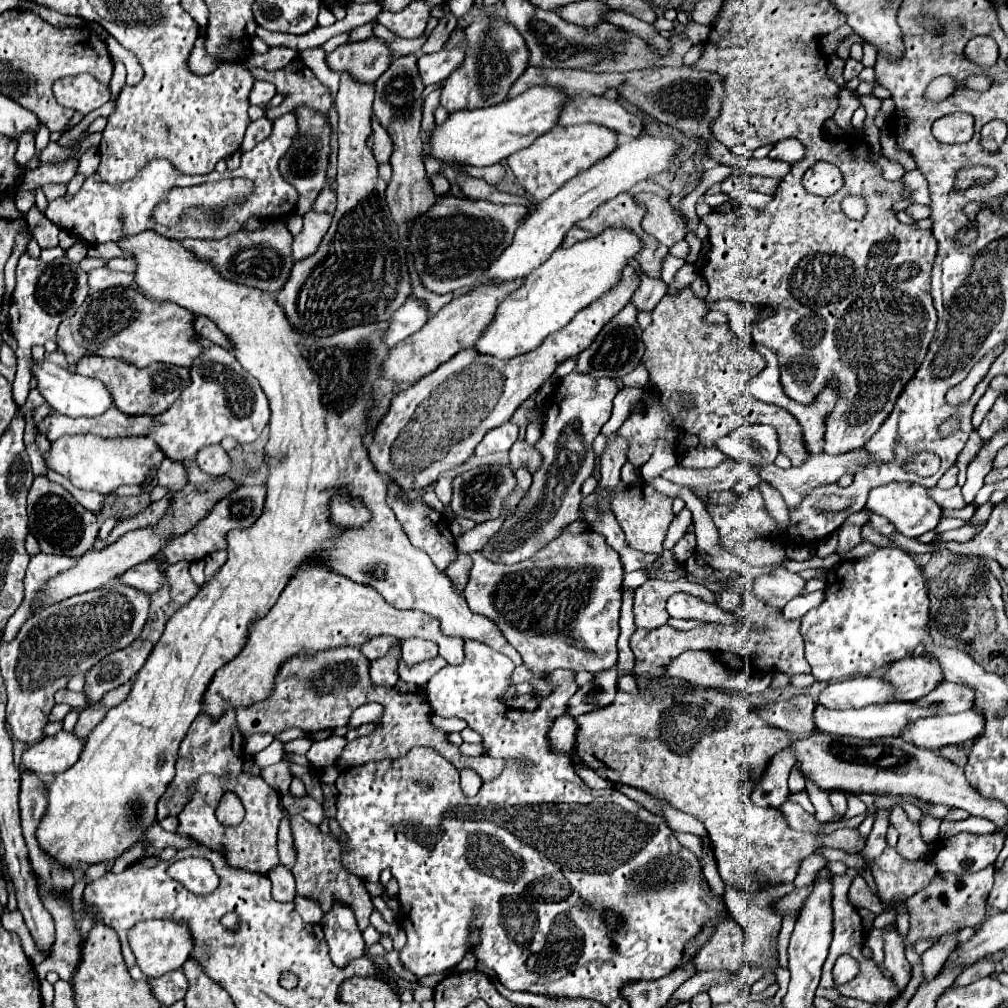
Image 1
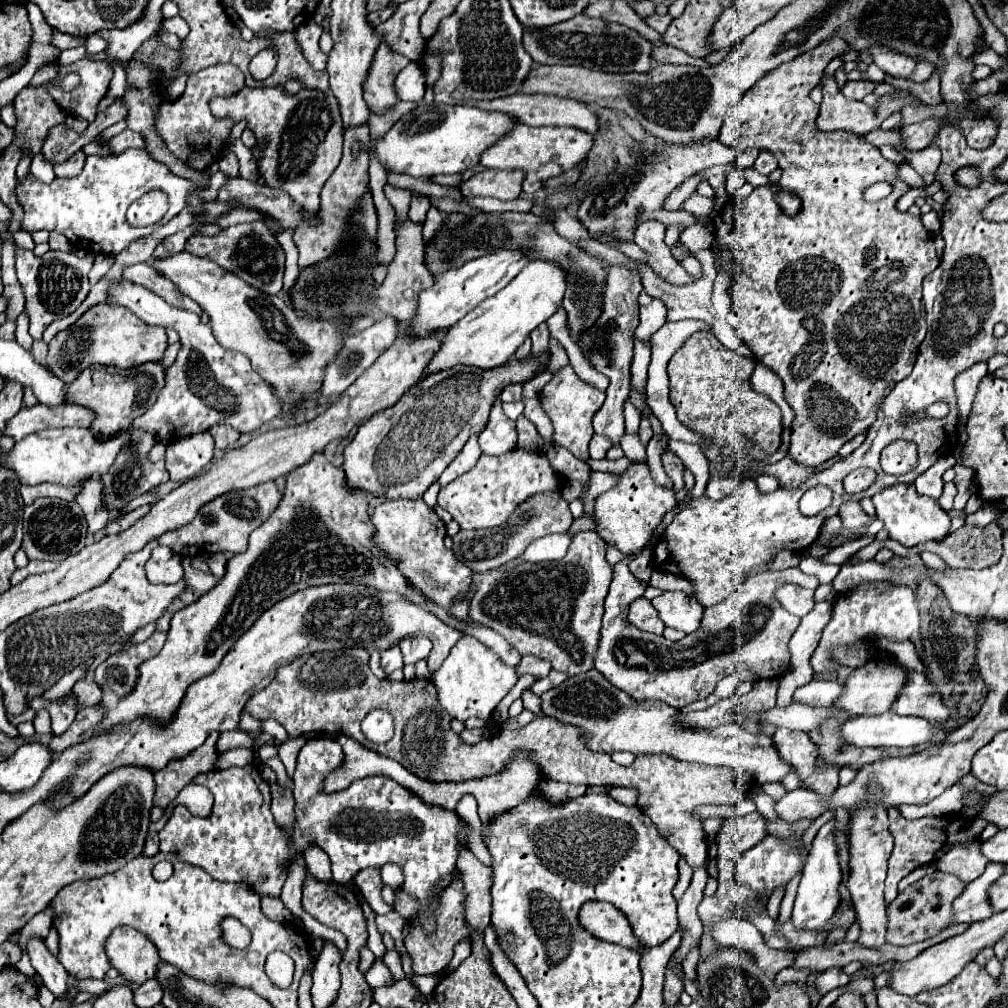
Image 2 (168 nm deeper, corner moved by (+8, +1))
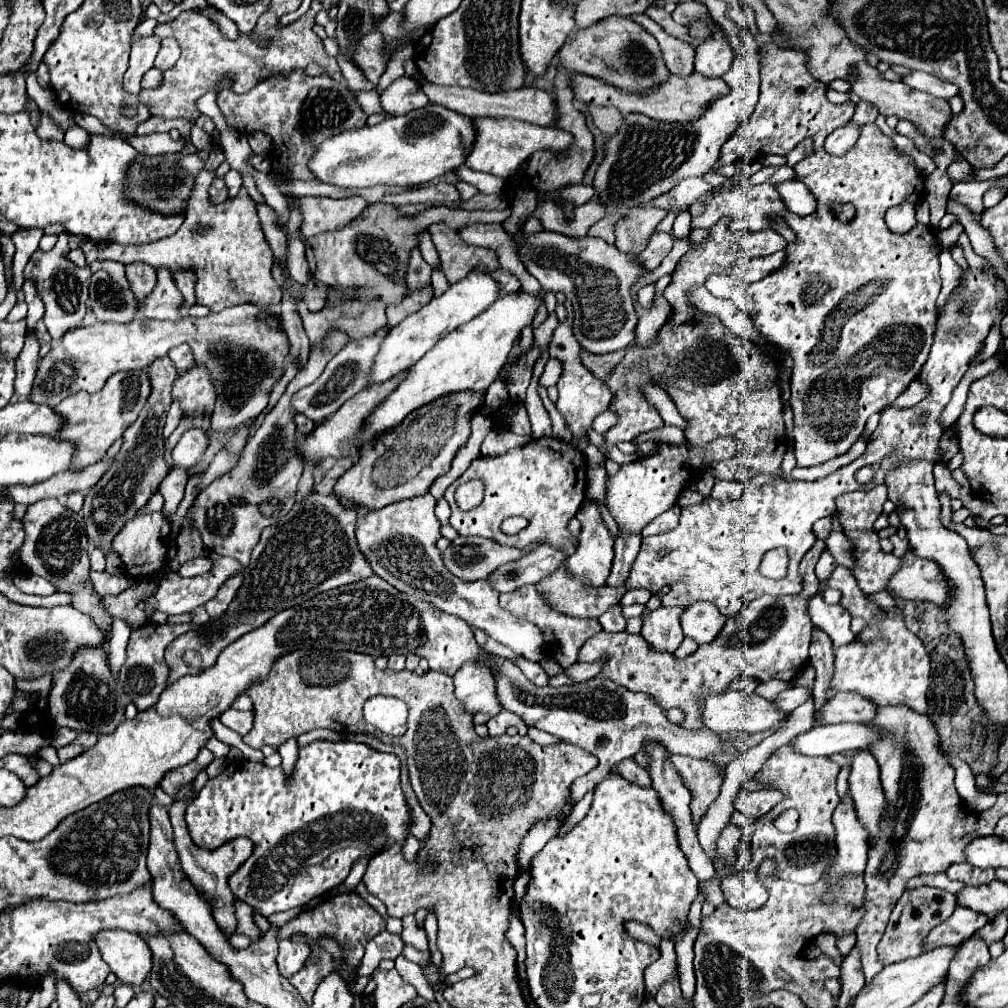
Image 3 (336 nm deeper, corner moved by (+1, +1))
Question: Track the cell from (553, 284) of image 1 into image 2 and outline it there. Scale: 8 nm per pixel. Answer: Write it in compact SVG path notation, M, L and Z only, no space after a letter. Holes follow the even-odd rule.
M534 260L500 292L484 300L476 310L468 312L460 322L448 328L444 336L444 344L424 370L424 374L440 372L444 368L452 368L456 364L468 364L478 368L494 368L506 364L514 358L516 350L524 344L530 332L546 322L558 308L562 308L562 300L568 288L568 272L548 260Z

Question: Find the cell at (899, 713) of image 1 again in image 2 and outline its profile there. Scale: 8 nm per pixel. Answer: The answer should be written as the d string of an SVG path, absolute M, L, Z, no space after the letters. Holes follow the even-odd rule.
M790 704L788 708L774 706L772 710L760 714L760 722L770 722L772 726L784 726L784 728L802 730L802 732L820 728L828 718L836 718L840 724L846 724L852 716L838 706L812 708L806 704Z

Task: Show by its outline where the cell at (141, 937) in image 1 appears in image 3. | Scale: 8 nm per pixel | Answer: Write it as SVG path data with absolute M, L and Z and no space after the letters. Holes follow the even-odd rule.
M101 930L95 934L95 944L117 980L131 986L143 984L151 970L151 950L137 934L127 930Z

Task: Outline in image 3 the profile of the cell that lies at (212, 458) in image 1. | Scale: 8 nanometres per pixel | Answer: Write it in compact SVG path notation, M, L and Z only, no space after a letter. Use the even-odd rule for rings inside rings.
M187 430L177 442L177 446L173 448L175 466L183 466L185 470L193 468L197 460L203 456L203 452L207 450L207 444L209 438L203 430Z

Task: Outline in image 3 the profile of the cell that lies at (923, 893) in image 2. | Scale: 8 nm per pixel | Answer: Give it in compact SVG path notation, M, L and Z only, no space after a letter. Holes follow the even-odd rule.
M921 886L915 890L907 890L899 902L893 908L891 920L885 928L885 934L877 946L877 954L879 954L879 962L883 966L907 960L907 958L915 958L921 954L921 942L927 936L927 932L931 932L935 926L939 926L941 922L945 922L953 910L955 910L955 896L939 890L939 888L929 888L929 886Z

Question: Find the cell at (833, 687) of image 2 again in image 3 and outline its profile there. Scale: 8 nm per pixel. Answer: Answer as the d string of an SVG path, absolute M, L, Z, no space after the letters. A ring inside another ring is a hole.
M795 686L795 688L789 688L789 690L781 692L781 694L773 700L773 704L775 704L777 710L789 714L789 712L793 712L799 704L803 704L805 700L807 700L807 690Z

